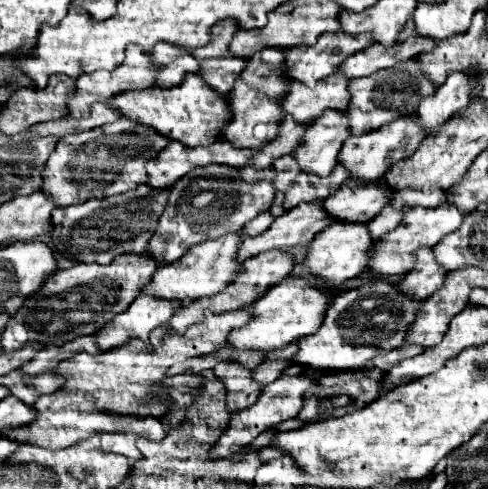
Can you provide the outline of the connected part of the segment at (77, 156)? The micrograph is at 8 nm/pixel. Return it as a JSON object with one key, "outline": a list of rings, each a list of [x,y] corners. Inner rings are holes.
{"outline":[[[128,118],[62,136],[42,170],[42,192],[46,192],[58,206],[70,206],[132,190],[146,182],[146,162],[154,160],[154,154],[168,144],[170,138],[162,138],[162,134],[154,134],[154,130],[146,130],[146,126],[138,126],[138,122],[130,122]]]}

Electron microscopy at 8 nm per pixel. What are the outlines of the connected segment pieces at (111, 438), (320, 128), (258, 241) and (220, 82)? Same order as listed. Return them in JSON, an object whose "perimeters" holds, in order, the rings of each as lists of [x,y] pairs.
{"perimeters":[[[[102,434],[102,446],[118,450],[117,454],[124,452],[132,460],[142,460],[142,452],[136,448],[136,440],[144,438],[142,434]]],[[[326,110],[320,118],[310,122],[300,148],[294,152],[298,164],[306,172],[328,176],[338,164],[338,150],[350,136],[346,116],[342,110]]],[[[322,200],[302,202],[284,216],[278,216],[270,230],[244,240],[238,248],[238,258],[246,260],[272,248],[288,250],[296,244],[310,244],[314,234],[322,232],[332,222],[334,218],[326,218],[326,210],[322,210]]],[[[216,56],[216,58],[202,58],[200,60],[200,74],[208,86],[218,90],[220,94],[226,94],[234,88],[234,82],[238,80],[238,74],[246,68],[248,58],[240,56]]]]}

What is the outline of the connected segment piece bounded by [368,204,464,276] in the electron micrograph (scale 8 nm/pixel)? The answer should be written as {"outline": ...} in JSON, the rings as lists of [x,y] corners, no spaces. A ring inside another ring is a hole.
{"outline":[[[442,204],[434,210],[422,210],[422,208],[406,210],[402,224],[378,240],[374,254],[368,262],[368,268],[374,270],[376,274],[382,274],[382,276],[408,274],[416,262],[414,252],[422,246],[436,246],[446,234],[454,232],[462,224],[462,218],[464,218],[464,214],[456,206],[450,206],[450,204]]]}

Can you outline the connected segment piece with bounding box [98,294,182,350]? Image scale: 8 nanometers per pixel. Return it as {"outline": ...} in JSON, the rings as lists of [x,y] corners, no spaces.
{"outline":[[[140,294],[124,314],[118,314],[102,330],[98,330],[98,346],[104,350],[122,346],[134,338],[148,342],[154,328],[166,326],[182,302],[162,302],[162,298],[150,298]]]}

